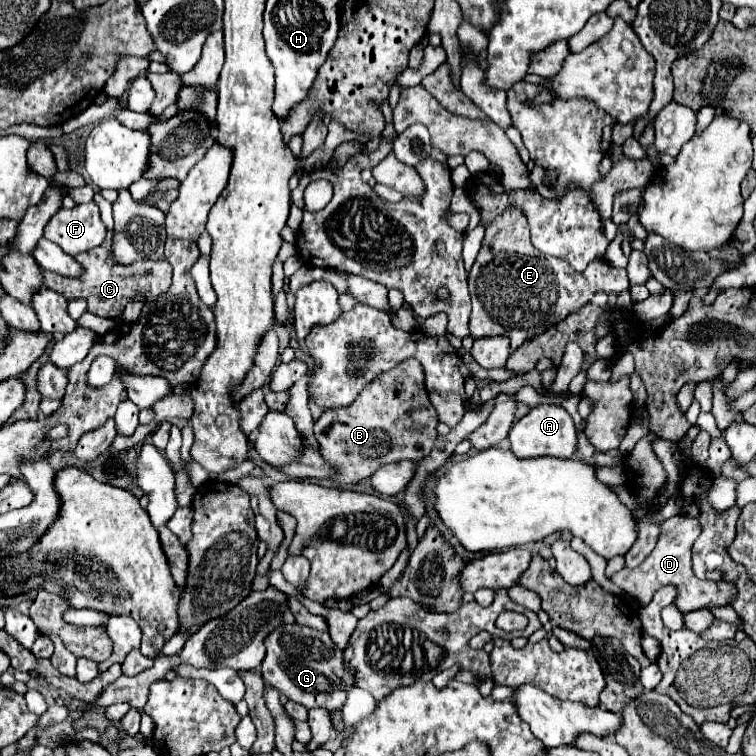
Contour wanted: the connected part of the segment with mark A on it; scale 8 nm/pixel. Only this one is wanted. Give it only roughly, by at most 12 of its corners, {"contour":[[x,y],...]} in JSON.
{"contour":[[537,405],[509,431],[517,457],[571,459],[577,437],[561,405]]}

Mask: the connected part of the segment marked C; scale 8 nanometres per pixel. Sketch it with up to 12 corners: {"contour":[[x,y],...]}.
{"contour":[[105,247],[75,257],[79,279],[43,271],[43,285],[89,313],[121,317],[137,295],[145,303],[171,287],[171,265],[119,265]]}

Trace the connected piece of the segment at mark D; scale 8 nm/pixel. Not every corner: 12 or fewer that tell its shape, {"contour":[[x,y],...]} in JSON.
{"contour":[[699,519],[663,521],[649,557],[611,581],[643,607],[663,585],[685,613],[731,605],[731,583],[691,571]]}

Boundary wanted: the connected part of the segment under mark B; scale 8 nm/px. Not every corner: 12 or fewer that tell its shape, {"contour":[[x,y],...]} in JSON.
{"contour":[[423,367],[381,373],[315,421],[319,453],[347,485],[425,459],[437,411]]}

